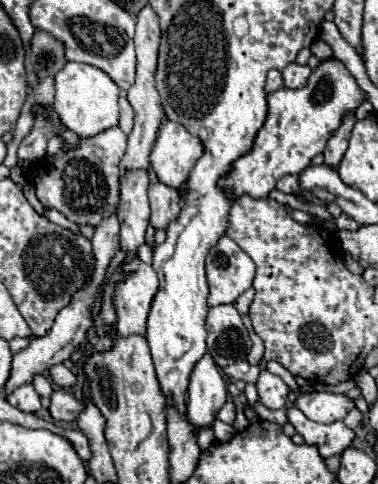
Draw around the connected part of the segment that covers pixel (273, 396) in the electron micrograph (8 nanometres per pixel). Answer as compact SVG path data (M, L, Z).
M265 367L259 373L257 379L257 393L259 393L259 401L269 407L269 409L283 409L287 407L287 399L289 399L289 387L285 385L285 381L273 373L269 373Z

